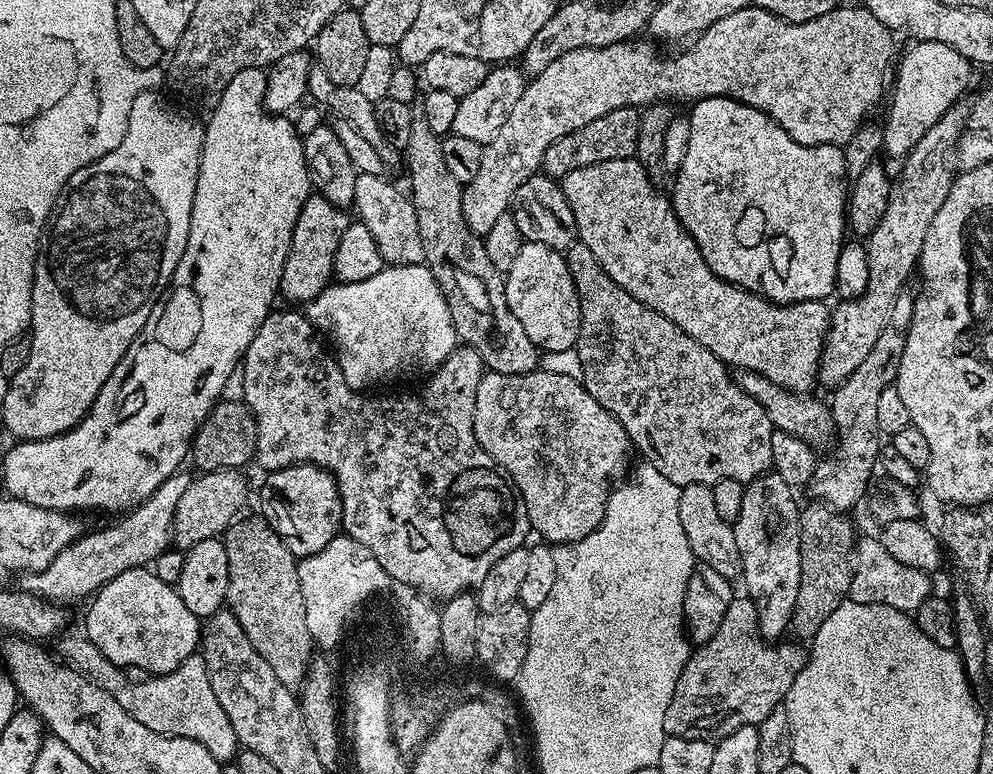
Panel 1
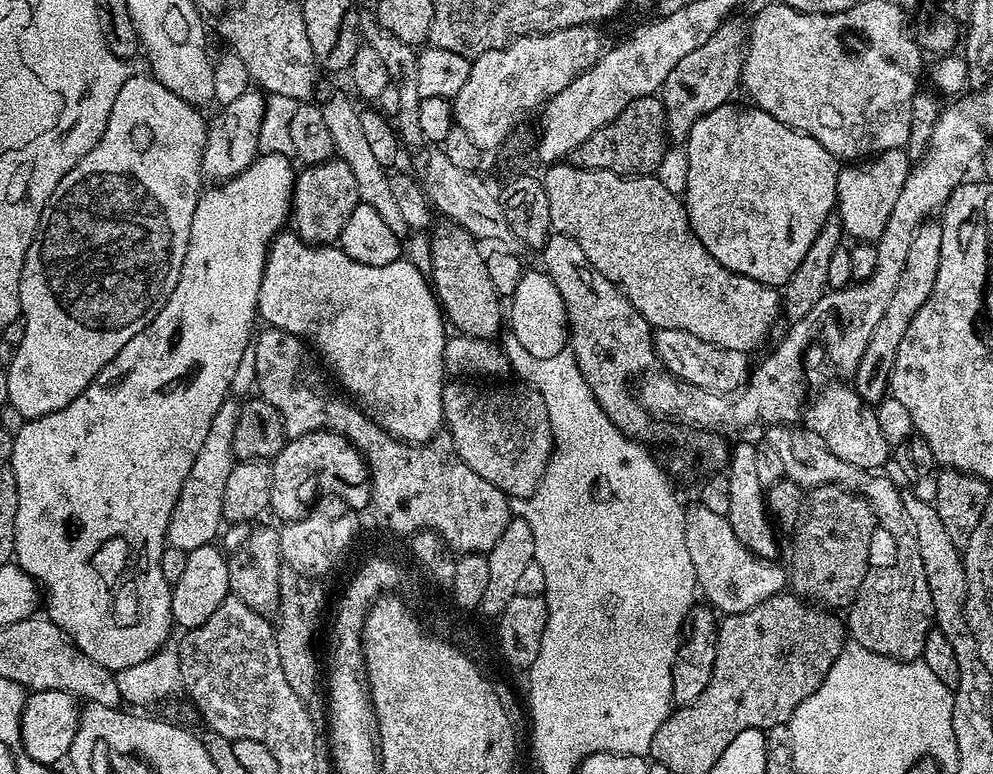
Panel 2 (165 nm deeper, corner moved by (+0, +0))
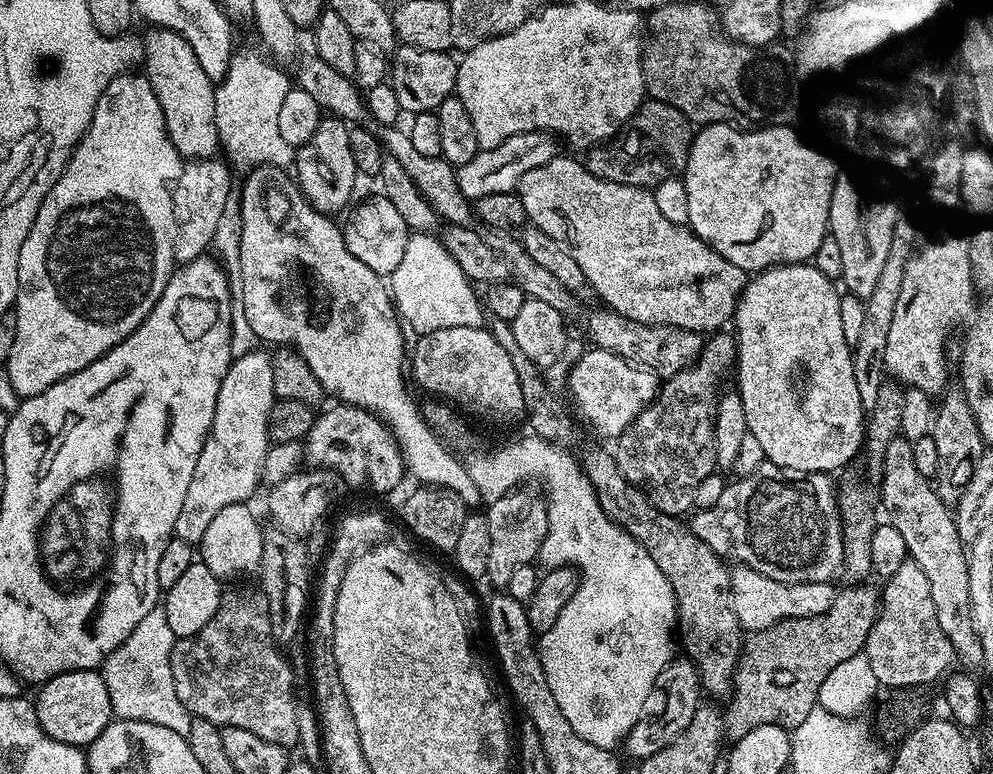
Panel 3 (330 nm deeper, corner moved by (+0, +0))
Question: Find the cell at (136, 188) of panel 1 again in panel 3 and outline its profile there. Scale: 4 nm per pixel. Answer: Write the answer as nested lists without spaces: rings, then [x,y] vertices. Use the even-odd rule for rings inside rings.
[[[116,76],[98,98],[90,126],[73,148],[64,173],[46,194],[18,254],[16,333],[6,371],[10,386],[21,398],[42,394],[54,382],[86,370],[154,310],[176,264],[172,187],[181,171],[180,151],[168,137],[164,111],[147,76]]]

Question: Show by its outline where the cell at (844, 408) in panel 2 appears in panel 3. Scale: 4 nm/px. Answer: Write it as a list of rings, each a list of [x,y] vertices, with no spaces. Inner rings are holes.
[[[815,263],[802,264],[775,264],[773,268],[766,268],[757,272],[745,283],[740,294],[740,300],[736,304],[734,315],[734,335],[736,340],[736,365],[734,369],[735,391],[742,398],[742,410],[746,412],[746,426],[748,432],[758,438],[758,446],[762,446],[764,458],[767,463],[777,464],[779,468],[785,468],[791,472],[823,472],[836,474],[847,469],[852,459],[859,457],[862,445],[866,440],[866,411],[862,406],[861,395],[858,394],[857,383],[854,378],[854,366],[852,365],[852,348],[846,342],[842,334],[842,314],[840,313],[841,293],[836,292],[837,285],[830,278],[826,278]]]

